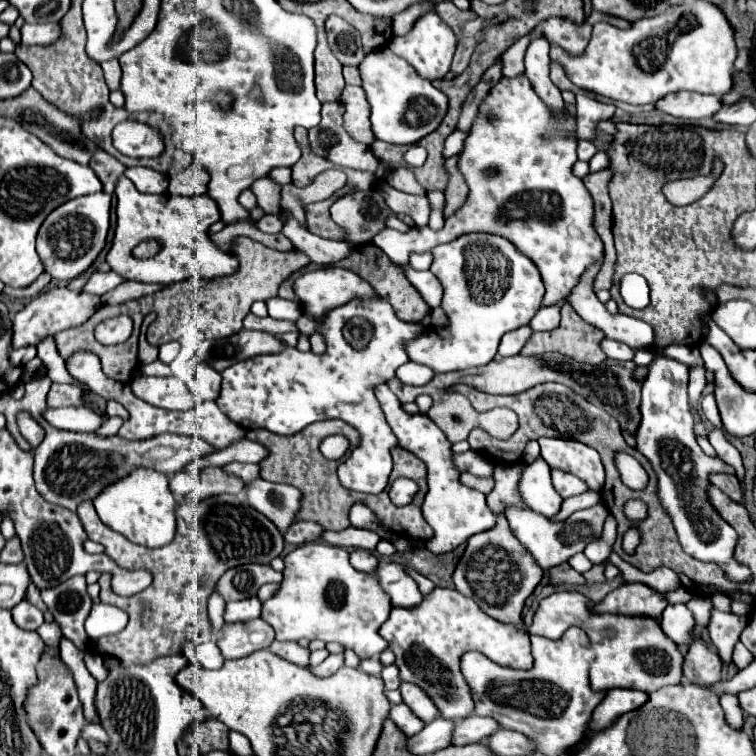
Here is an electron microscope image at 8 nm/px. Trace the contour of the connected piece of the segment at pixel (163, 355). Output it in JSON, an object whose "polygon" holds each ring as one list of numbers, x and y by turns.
{"polygon":[[167,342,167,344,163,344,159,348,159,360,165,362,165,364,169,364,171,360,175,360,175,356,179,354,179,350,181,350,179,342]]}

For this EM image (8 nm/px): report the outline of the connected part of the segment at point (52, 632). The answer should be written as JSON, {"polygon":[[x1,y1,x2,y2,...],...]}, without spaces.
{"polygon":[[41,624,37,628,37,634,43,638,45,644,51,644,51,646,59,646,59,638,61,638,61,630,57,624]]}

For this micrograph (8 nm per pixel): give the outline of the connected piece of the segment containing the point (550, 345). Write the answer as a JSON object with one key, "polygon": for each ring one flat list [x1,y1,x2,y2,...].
{"polygon":[[563,304,559,328,551,332,535,332,521,354,559,352,581,364,599,364,605,358,600,346,604,337,601,330,589,326,569,304]]}

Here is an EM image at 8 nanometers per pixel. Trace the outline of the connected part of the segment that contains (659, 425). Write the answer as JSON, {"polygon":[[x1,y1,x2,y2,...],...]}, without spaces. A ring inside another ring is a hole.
{"polygon":[[657,354,649,364,649,374,643,384,641,400,641,426,637,430,637,450,653,464,659,478,659,498,675,520,675,528,681,538,681,546,687,554,703,562,717,562,729,576,735,568,743,570,739,582,751,580,751,570,733,558,733,548,737,544,737,532,709,506,705,498,705,488,709,486,709,474,713,470,727,472,733,470,719,458,707,456,693,434,693,414,687,402,687,382,689,368,677,360],[681,522,681,526,679,526]]}

